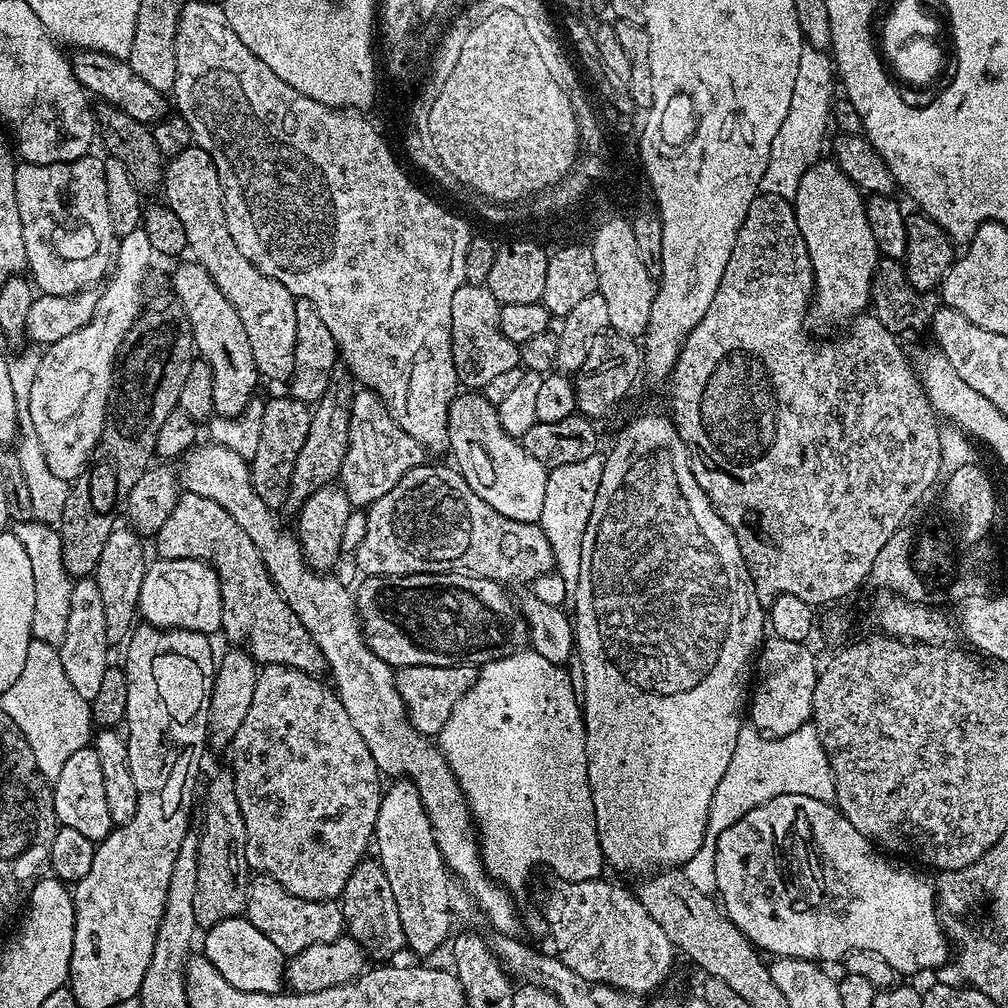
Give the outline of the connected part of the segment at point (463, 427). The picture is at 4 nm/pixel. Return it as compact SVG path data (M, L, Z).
M461 391L452 400L452 415L450 417L450 452L456 455L455 467L466 478L470 490L478 494L498 514L508 516L518 522L533 523L539 517L542 501L546 499L546 478L549 469L541 468L538 458L530 458L523 443L517 437L506 432L500 421L499 411L487 403L479 391Z

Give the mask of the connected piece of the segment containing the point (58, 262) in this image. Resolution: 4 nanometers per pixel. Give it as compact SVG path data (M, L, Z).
M89 154L65 164L17 163L14 190L26 242L27 271L32 272L31 279L43 295L75 296L109 275L118 237L110 218L110 202L106 202L101 157Z

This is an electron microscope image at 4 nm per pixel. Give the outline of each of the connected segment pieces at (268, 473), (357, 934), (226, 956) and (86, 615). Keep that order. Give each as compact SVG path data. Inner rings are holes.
M276 396L264 405L262 414L262 438L258 442L258 450L250 461L252 470L252 489L256 496L266 502L273 510L285 507L288 498L288 487L294 474L294 462L298 462L298 454L302 451L302 442L306 442L306 434L310 430L312 412L305 401L300 398L291 400L288 396Z
M365 858L350 874L344 887L342 907L346 921L347 935L353 940L370 948L377 961L388 962L391 956L396 956L400 951L405 951L406 939L402 918L398 914L398 902L394 902L394 890L390 890L390 878L382 870L379 859Z
M235 916L218 926L207 929L203 933L204 948L202 954L215 966L218 974L230 982L238 990L247 992L270 992L273 994L281 991L286 980L286 957L284 953L262 934L246 918Z
M95 575L84 576L73 583L70 592L70 618L66 621L66 638L58 645L62 658L62 670L70 678L70 686L91 701L102 683L102 674L110 667L108 651L110 645L106 638L106 614L102 611L102 590L98 590Z

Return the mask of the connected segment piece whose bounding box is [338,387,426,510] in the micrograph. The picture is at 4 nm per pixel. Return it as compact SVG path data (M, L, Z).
M361 387L353 395L348 417L350 438L338 480L350 498L353 509L364 510L382 498L382 494L390 494L390 490L394 490L394 486L398 486L400 479L412 468L425 463L426 450L410 434L406 434L398 422L394 422L387 406L366 387Z

